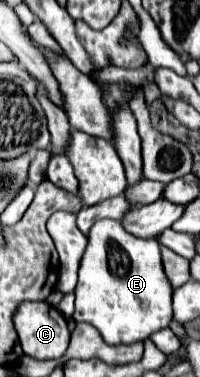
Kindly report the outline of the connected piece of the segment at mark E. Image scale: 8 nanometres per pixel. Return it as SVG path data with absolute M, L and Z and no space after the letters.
M98 220L90 234L80 262L76 294L76 322L88 322L108 344L134 344L168 328L174 318L172 292L162 268L160 244L126 232L118 220Z

